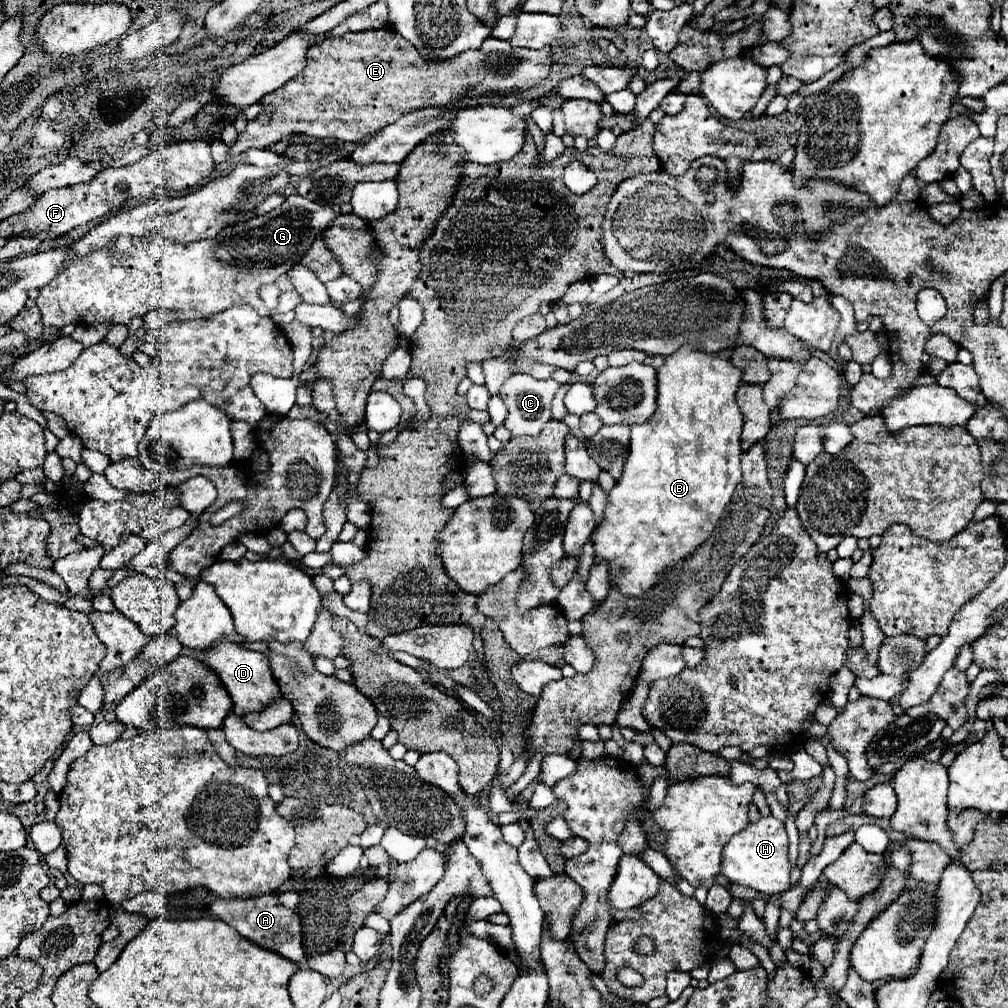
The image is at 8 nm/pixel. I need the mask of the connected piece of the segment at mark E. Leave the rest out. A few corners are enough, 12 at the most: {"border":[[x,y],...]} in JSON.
{"border":[[393,28],[309,48],[231,156],[289,134],[361,142],[401,116],[499,104],[551,50],[485,38],[423,60]]}

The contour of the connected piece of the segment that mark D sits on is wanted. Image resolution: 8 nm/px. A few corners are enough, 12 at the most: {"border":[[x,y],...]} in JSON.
{"border":[[221,640],[199,652],[223,682],[233,714],[281,694],[269,658]]}

